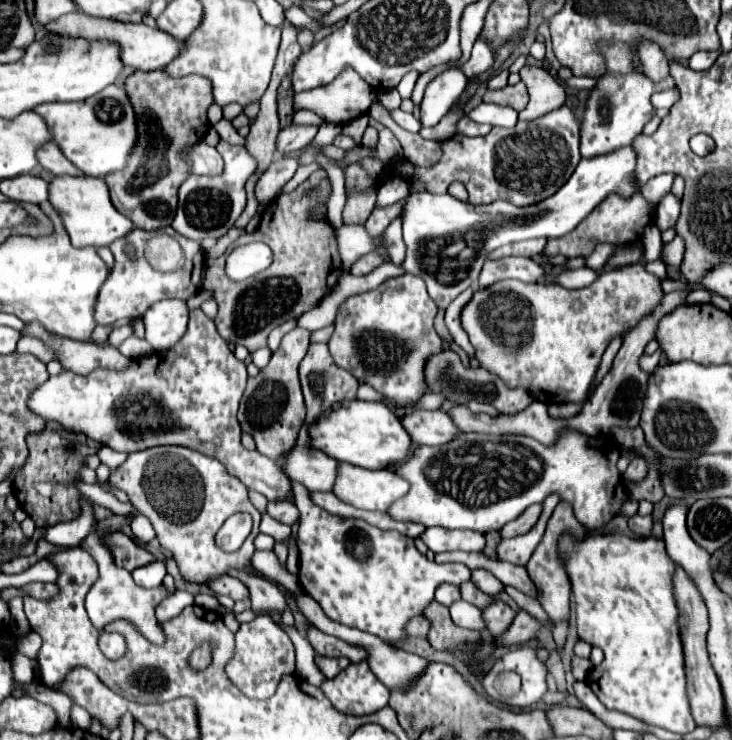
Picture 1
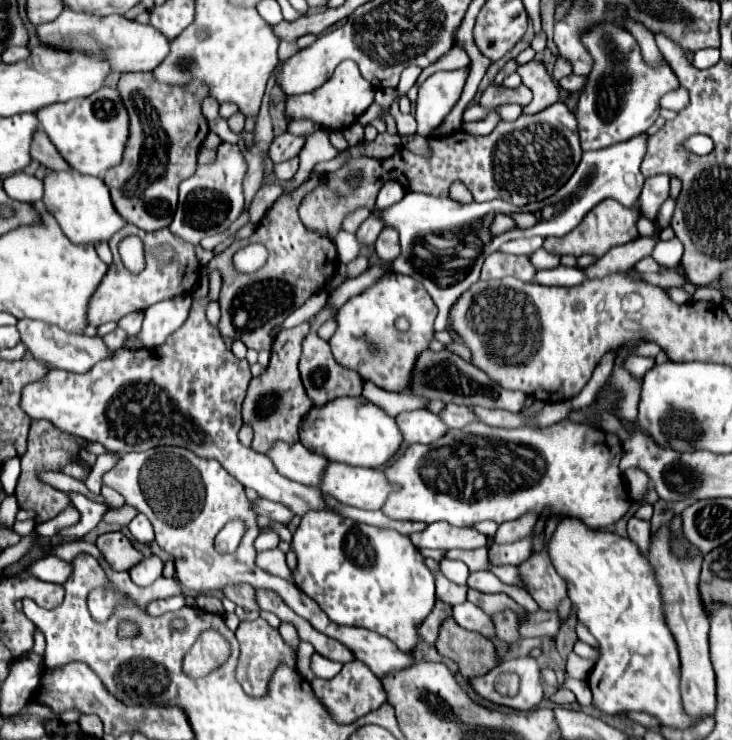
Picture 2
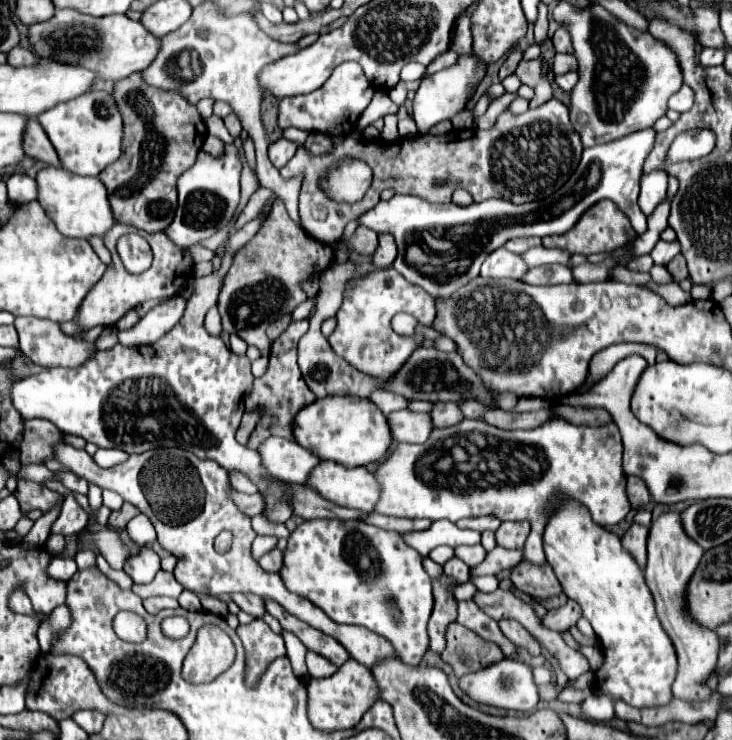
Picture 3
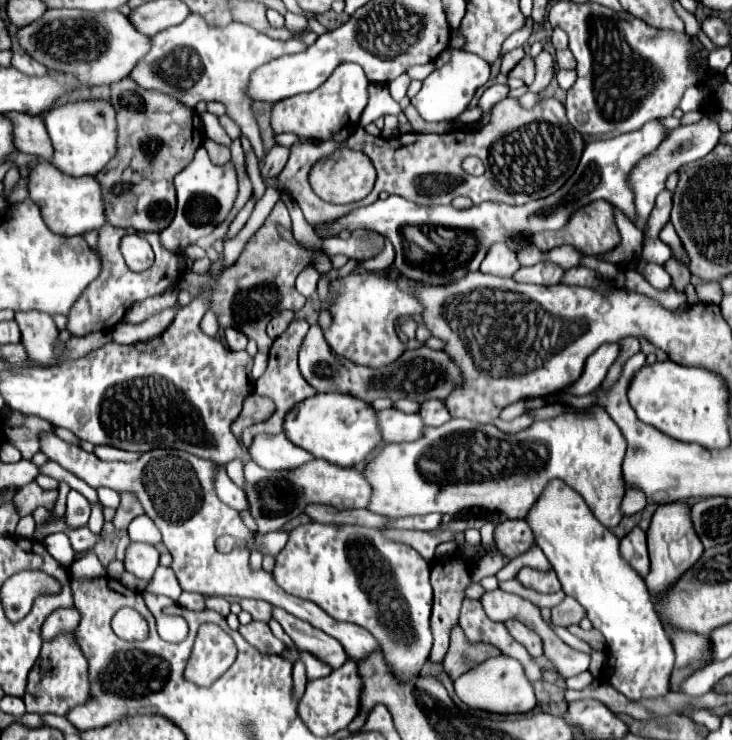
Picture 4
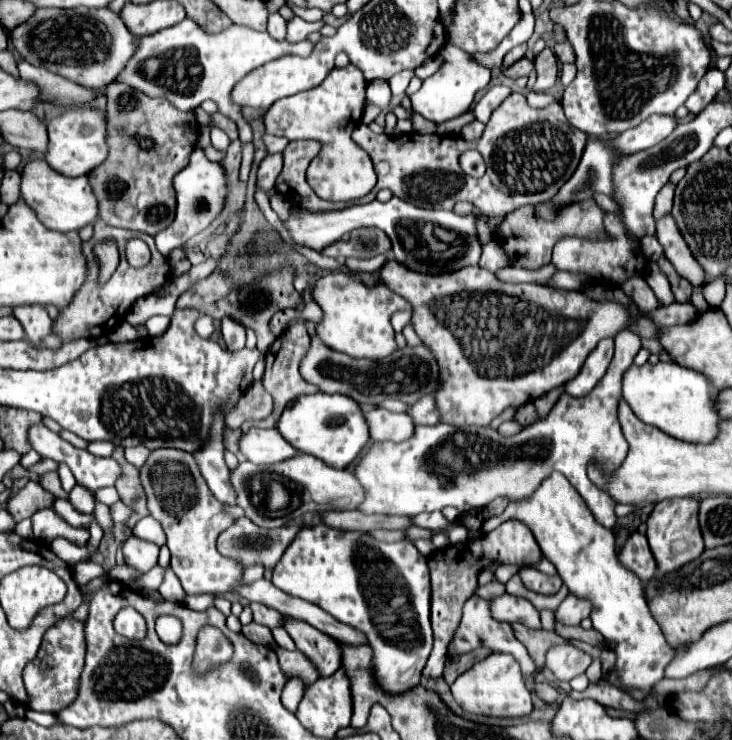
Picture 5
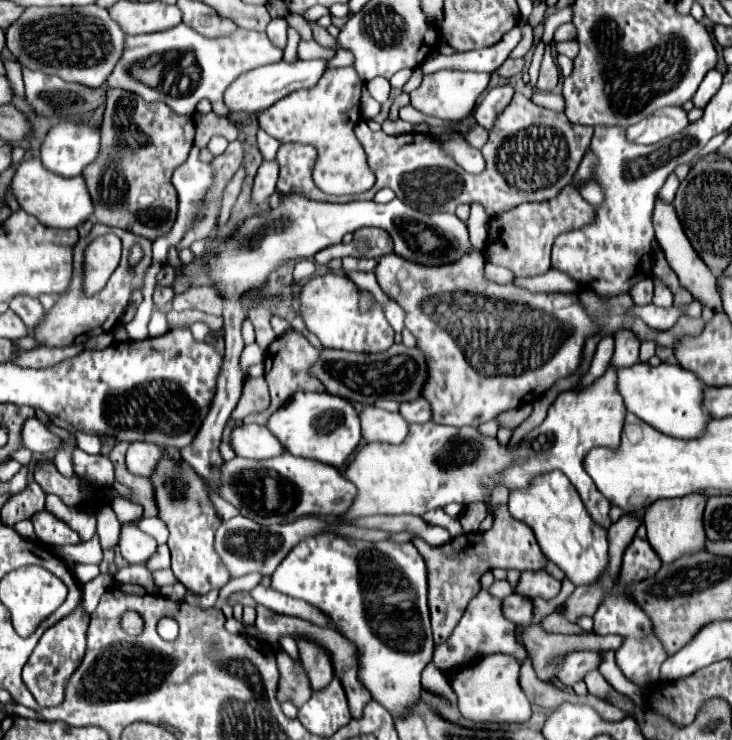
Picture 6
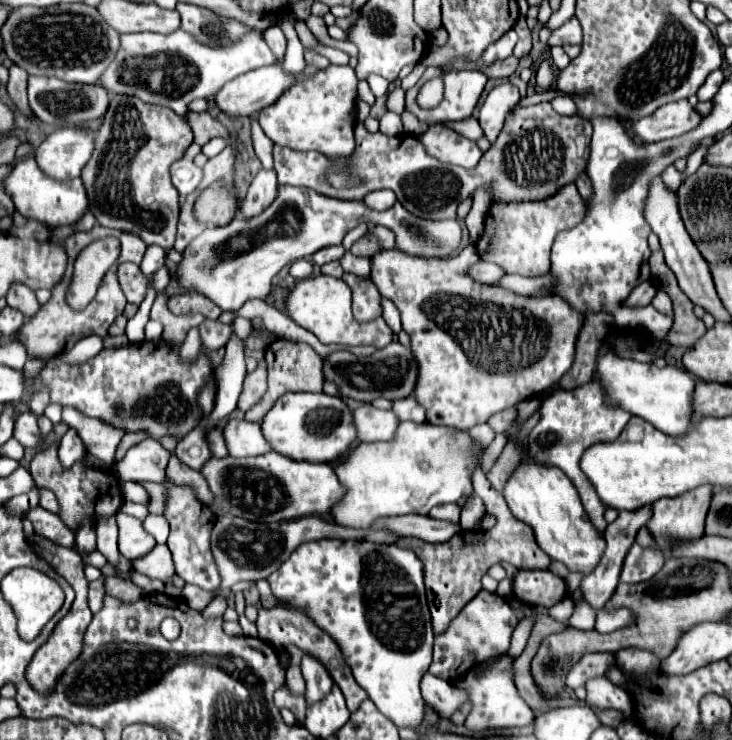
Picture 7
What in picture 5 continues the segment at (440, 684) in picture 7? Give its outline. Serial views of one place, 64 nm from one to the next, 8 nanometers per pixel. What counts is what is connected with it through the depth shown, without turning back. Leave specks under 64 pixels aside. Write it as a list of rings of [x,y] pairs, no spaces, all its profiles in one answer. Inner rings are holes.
[[[508,520],[500,524],[496,530],[492,530],[486,536],[480,536],[480,540],[466,540],[464,544],[446,546],[444,550],[438,550],[434,556],[428,558],[430,564],[430,580],[432,580],[432,630],[434,630],[434,648],[428,658],[428,664],[424,668],[424,676],[442,676],[448,644],[452,642],[452,636],[458,628],[462,606],[472,596],[474,588],[478,586],[478,574],[484,568],[484,564],[500,562],[500,564],[520,564],[528,566],[534,564],[542,556],[530,528],[522,524],[520,520]]]

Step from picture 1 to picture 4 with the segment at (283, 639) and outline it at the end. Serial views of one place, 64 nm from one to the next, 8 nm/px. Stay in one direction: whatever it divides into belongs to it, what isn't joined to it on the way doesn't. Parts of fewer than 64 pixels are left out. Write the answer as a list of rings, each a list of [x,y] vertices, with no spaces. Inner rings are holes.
[[[252,620],[248,626],[240,626],[238,632],[244,636],[244,640],[254,646],[262,656],[270,656],[270,654],[282,654],[286,650],[284,642],[278,640],[266,622],[256,622]]]

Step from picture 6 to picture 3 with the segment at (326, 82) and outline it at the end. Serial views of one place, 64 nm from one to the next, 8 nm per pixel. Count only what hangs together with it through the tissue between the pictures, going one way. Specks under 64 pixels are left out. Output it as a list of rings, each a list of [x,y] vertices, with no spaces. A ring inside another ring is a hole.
[[[342,62],[332,72],[332,76],[326,80],[326,84],[322,88],[318,88],[316,92],[284,98],[280,102],[278,124],[280,124],[280,128],[296,126],[296,128],[312,130],[312,132],[322,132],[328,136],[346,136],[356,128],[358,118],[370,104],[372,96],[374,96],[374,88],[372,88],[372,84],[368,88],[368,80],[366,80],[360,64]],[[346,160],[338,170],[332,170],[332,176],[328,176],[328,180],[322,186],[336,200],[356,202],[360,200],[360,196],[364,196],[364,190],[368,190],[370,180],[370,168],[364,162]]]

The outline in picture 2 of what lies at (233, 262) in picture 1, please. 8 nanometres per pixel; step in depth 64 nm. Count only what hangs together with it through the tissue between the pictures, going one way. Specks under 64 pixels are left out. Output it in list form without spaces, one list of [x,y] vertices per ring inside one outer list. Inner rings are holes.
[[[248,244],[234,254],[234,270],[238,274],[252,274],[260,270],[268,260],[268,250],[262,244]]]

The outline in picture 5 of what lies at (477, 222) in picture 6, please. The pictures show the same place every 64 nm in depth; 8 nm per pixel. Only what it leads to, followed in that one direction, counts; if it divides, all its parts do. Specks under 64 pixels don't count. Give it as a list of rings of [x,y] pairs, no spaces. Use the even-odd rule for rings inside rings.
[[[480,215],[480,220],[478,220],[478,239],[482,247],[492,240],[486,216],[484,215]]]

